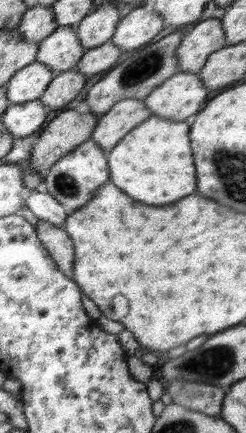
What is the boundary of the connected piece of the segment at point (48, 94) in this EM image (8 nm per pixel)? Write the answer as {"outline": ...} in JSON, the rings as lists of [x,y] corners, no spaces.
{"outline":[[[74,69],[57,73],[42,93],[40,100],[47,110],[61,109],[82,92],[87,79],[87,76]]]}

